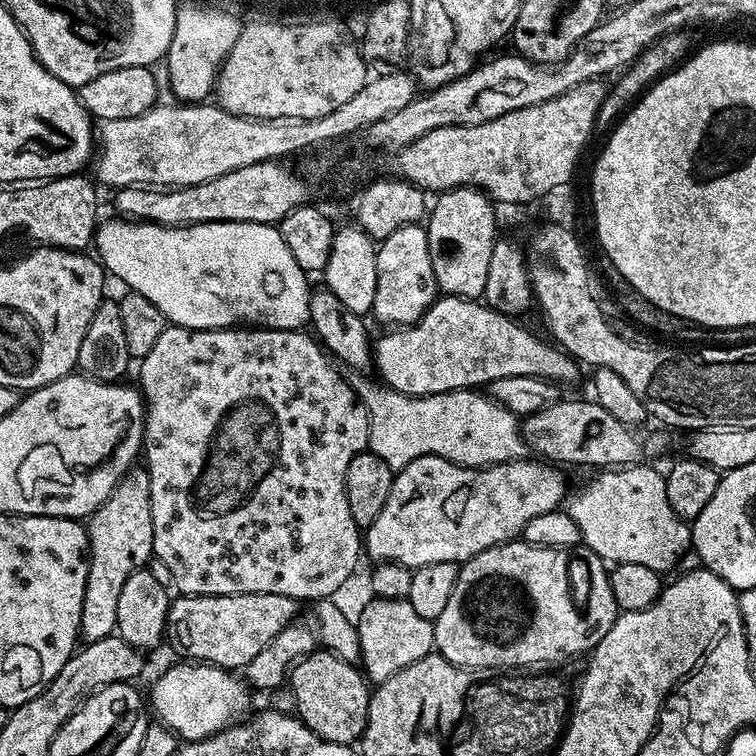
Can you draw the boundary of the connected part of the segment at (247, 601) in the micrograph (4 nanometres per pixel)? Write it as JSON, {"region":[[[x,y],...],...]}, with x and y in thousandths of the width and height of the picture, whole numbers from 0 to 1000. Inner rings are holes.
{"region":[[[373,786],[234,787],[222,802],[220,852],[245,874],[320,886],[362,845],[362,839],[393,819],[392,804],[393,795]]]}

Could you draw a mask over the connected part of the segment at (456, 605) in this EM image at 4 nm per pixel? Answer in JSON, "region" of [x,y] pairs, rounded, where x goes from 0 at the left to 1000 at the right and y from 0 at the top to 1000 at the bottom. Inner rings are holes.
{"region":[[[684,712],[669,720],[660,720],[652,725],[638,728],[638,733],[623,735],[607,747],[608,758],[601,770],[601,780],[595,786],[595,796],[590,796],[590,807],[579,812],[574,821],[577,833],[575,861],[583,868],[589,868],[598,878],[604,878],[608,884],[667,884],[661,886],[698,886],[702,878],[725,878],[729,873],[751,873],[755,868],[767,868],[782,864],[796,844],[802,844],[802,833],[812,828],[817,813],[817,806],[812,796],[812,780],[807,780],[804,769],[806,753],[800,742],[794,739],[791,733],[786,733],[779,725],[763,722],[759,725],[724,725],[722,722],[701,722],[694,720],[692,713]]]}

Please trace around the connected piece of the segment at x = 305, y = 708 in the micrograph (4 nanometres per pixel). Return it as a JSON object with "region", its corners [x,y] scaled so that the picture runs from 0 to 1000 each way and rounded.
{"region":[[[433,860],[411,862],[399,876],[388,881],[384,910],[392,925],[390,946],[427,979],[443,984],[470,985],[481,968],[487,948],[489,905],[480,888],[467,874],[447,870]]]}

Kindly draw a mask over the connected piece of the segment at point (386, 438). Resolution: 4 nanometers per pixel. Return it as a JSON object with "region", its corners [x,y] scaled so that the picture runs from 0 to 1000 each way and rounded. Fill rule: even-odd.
{"region":[[[455,487],[452,496],[472,530],[480,534],[487,545],[487,593],[520,622],[536,619],[544,608],[560,603],[583,603],[597,614],[610,614],[612,619],[639,619],[647,614],[668,614],[676,608],[687,608],[694,602],[696,587],[690,581],[689,557],[675,542],[651,528],[649,522],[634,524],[634,517],[610,516],[567,524],[538,524],[512,511],[504,511],[496,501],[485,503],[481,499],[485,496],[470,487]]]}

